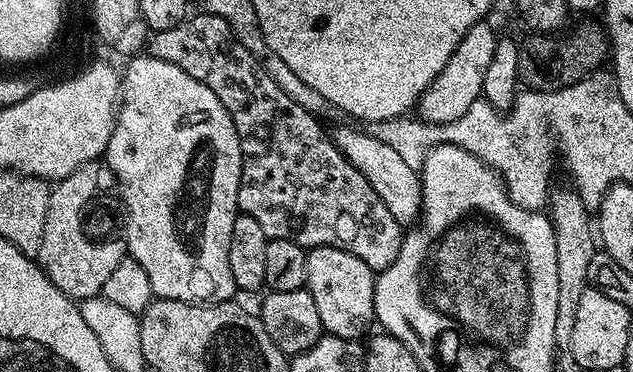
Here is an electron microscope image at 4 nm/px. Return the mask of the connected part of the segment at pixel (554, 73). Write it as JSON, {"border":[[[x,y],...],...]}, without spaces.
{"border":[[[584,18],[580,25],[569,27],[563,34],[532,34],[528,41],[520,44],[518,74],[525,89],[551,92],[554,88],[565,88],[582,78],[591,76],[609,59],[610,45],[603,23]]]}

